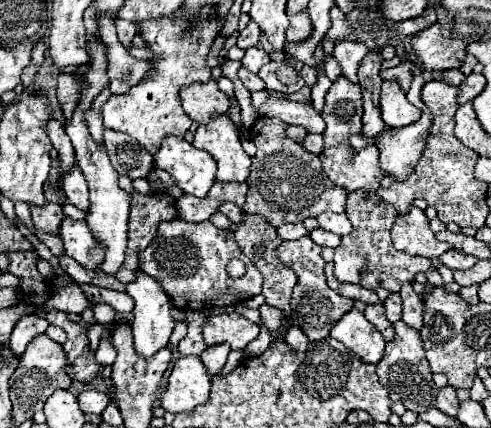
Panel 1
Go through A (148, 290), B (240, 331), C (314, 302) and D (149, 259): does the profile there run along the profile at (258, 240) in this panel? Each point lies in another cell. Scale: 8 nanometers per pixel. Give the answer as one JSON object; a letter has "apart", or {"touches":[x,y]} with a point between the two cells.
{"A":"apart","B":"apart","C":{"touches":[293,271]},"D":{"touches":[249,259]}}

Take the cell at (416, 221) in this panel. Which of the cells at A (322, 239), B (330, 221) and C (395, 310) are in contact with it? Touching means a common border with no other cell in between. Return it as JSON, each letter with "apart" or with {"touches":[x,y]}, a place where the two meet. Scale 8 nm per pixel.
{"A":"apart","B":"apart","C":"apart"}

